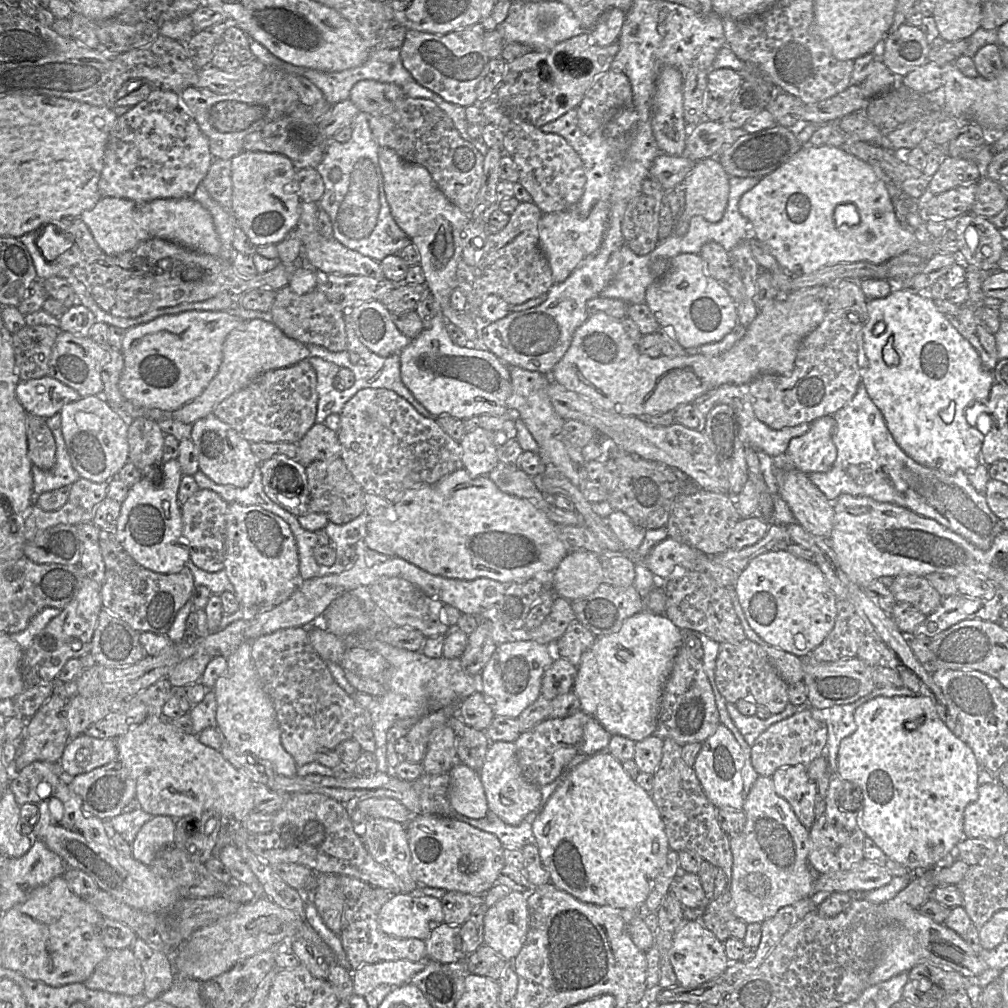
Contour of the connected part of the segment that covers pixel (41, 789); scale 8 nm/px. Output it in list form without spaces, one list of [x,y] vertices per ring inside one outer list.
[[[34,761],[16,774],[12,774],[9,784],[19,805],[35,803],[46,799],[56,787],[59,778],[67,777],[61,772],[58,763]]]

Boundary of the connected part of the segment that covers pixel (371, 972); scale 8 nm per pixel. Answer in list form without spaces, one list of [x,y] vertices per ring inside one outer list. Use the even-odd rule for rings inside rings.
[[[428,960],[384,962],[358,968],[352,972],[353,994],[364,997],[379,986],[396,988],[424,969]]]

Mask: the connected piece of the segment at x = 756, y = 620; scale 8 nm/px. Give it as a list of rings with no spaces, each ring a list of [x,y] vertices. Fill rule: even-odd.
[[[769,551],[755,557],[739,574],[735,592],[751,629],[767,644],[799,658],[807,658],[828,636],[835,625],[837,597],[814,562],[788,551]]]

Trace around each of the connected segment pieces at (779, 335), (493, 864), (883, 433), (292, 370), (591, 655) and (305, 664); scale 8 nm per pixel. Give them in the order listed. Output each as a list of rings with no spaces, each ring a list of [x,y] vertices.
[[[778,296],[757,314],[745,336],[730,350],[717,355],[702,354],[651,358],[640,353],[621,325],[604,313],[594,313],[579,326],[564,356],[550,378],[607,412],[622,416],[674,412],[697,397],[723,384],[749,384],[761,374],[786,375],[794,368],[802,340],[823,321],[827,310],[820,302],[792,307]]]
[[[433,815],[412,816],[406,831],[411,853],[410,872],[419,886],[484,895],[496,884],[506,866],[505,848],[499,839],[465,822]]]
[[[862,382],[852,400],[833,417],[832,439],[837,448],[836,460],[827,472],[807,474],[829,501],[834,502],[840,495],[850,494],[902,506],[935,520],[984,551],[990,549],[995,537],[1006,529],[1007,523],[990,510],[984,494],[971,485],[967,472],[959,469],[954,474],[947,474],[923,466],[898,446]]]
[[[307,360],[267,371],[233,393],[212,412],[250,443],[298,443],[315,424],[318,395],[317,377]]]
[[[647,611],[627,618],[617,632],[595,638],[581,656],[572,688],[579,699],[580,710],[595,718],[611,736],[621,735],[638,742],[653,735],[664,686],[670,676],[674,658],[683,645],[680,628],[665,615]]]
[[[286,628],[256,638],[251,641],[251,657],[262,687],[273,702],[282,746],[293,757],[297,767],[314,762],[317,753],[332,751],[343,741],[352,739],[357,729],[371,727],[369,711],[358,706],[334,681],[325,661],[313,649],[307,628]]]

